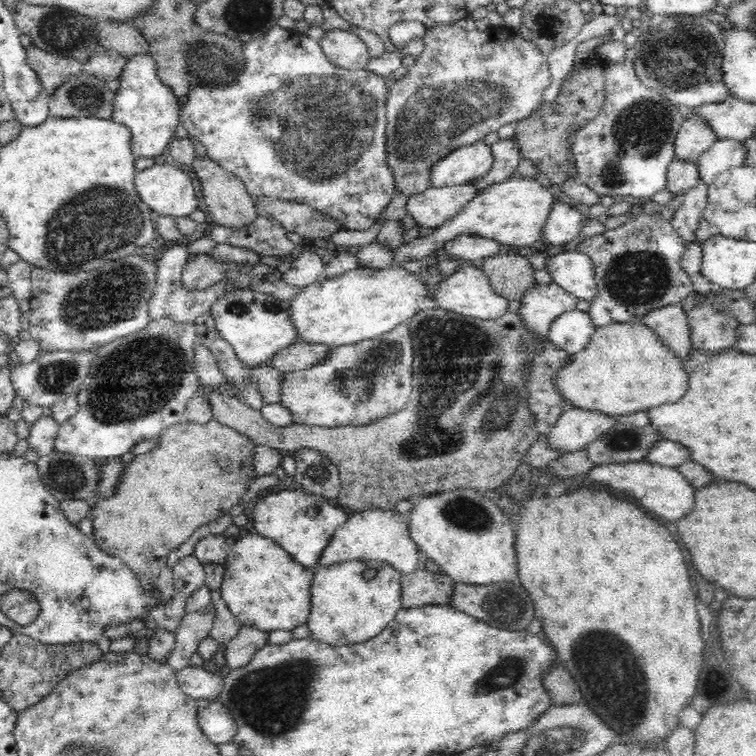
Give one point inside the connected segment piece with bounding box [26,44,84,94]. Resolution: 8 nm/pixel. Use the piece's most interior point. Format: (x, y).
(54, 71)

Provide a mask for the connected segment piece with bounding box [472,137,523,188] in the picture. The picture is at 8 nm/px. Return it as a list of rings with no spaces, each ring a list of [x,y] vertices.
[[[516,137],[499,139],[493,144],[495,153],[495,164],[488,174],[476,178],[472,183],[478,183],[482,187],[500,184],[510,180],[510,177],[516,174],[516,168],[523,159],[523,149]]]

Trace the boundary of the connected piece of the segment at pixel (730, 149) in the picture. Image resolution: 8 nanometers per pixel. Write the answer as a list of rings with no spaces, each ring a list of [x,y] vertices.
[[[720,137],[699,159],[700,178],[712,182],[721,172],[749,165],[751,148],[746,139]]]

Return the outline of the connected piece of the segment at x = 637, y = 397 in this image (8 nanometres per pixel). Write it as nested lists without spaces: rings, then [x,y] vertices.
[[[619,322],[596,329],[592,342],[584,352],[572,355],[572,363],[558,376],[558,389],[572,399],[577,408],[596,409],[604,413],[628,415],[638,410],[662,406],[682,400],[690,390],[690,371],[686,359],[670,347],[664,337],[645,322]]]

